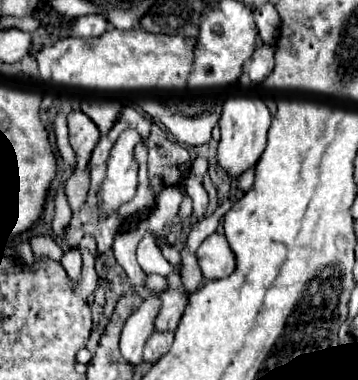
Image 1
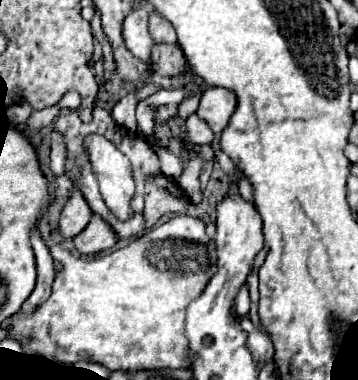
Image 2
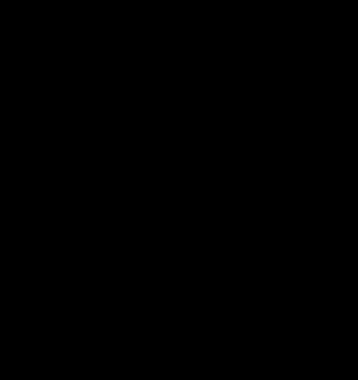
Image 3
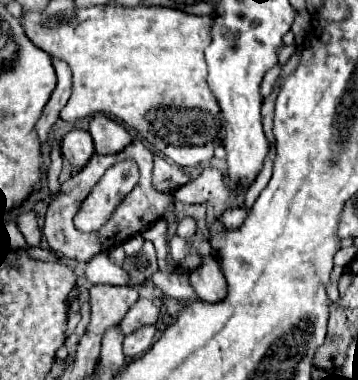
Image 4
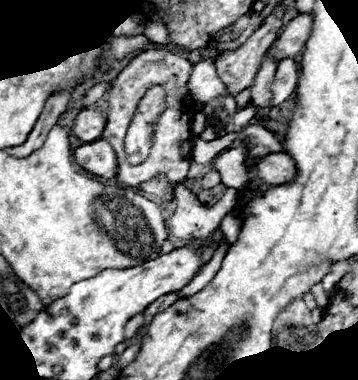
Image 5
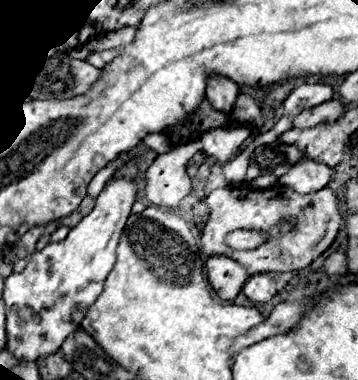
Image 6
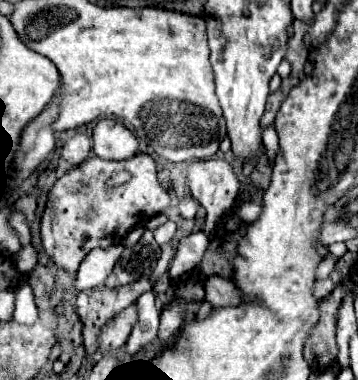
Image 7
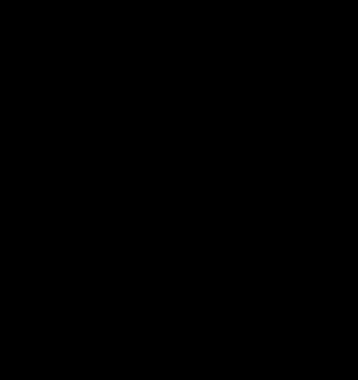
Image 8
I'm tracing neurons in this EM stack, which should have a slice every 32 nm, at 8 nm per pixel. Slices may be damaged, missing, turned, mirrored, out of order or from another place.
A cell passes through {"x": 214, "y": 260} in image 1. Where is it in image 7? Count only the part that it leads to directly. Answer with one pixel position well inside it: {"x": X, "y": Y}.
{"x": 221, "y": 292}

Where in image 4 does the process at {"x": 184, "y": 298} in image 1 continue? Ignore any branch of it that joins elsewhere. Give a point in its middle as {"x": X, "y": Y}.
{"x": 143, "y": 313}

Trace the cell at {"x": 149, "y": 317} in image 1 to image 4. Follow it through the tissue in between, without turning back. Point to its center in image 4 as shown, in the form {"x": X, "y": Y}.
{"x": 113, "y": 359}

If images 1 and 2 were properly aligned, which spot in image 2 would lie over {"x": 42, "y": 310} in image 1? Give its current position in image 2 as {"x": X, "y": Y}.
{"x": 43, "y": 54}

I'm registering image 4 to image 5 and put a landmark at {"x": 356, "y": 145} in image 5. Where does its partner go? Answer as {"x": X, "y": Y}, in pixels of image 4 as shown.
{"x": 233, "y": 366}

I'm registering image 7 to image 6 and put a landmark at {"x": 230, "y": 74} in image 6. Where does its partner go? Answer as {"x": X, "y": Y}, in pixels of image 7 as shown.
{"x": 220, "y": 310}

